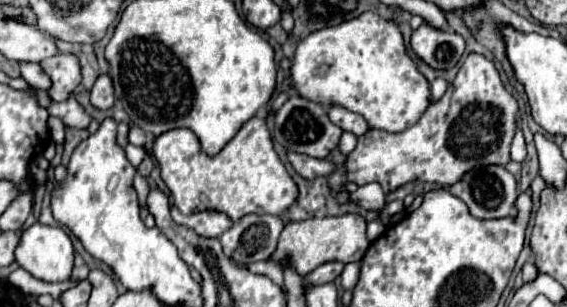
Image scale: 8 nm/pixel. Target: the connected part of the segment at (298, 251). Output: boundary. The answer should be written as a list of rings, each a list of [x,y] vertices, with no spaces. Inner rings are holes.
[[[346,213],[342,217],[322,217],[322,219],[314,217],[300,223],[288,223],[280,235],[278,249],[270,259],[276,263],[286,259],[298,273],[308,275],[310,271],[314,271],[318,265],[326,261],[342,261],[342,263],[360,261],[368,245],[370,241],[366,237],[366,221],[362,215]]]

